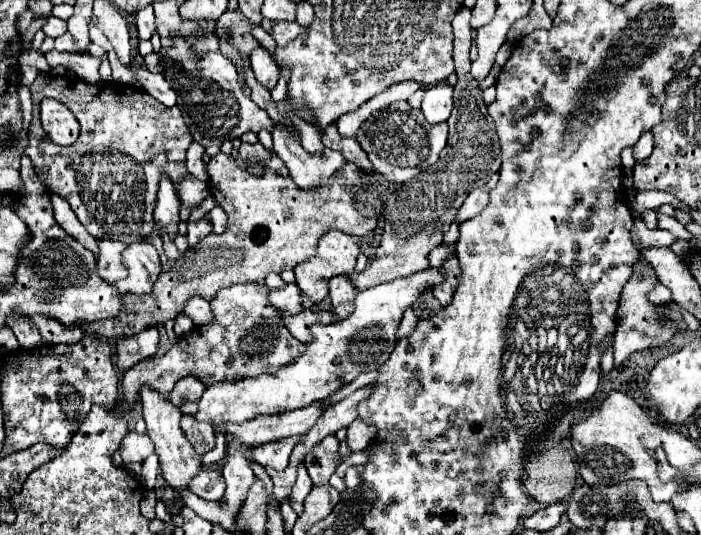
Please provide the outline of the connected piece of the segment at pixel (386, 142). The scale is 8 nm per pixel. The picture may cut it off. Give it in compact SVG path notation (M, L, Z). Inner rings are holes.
M396 102L386 110L374 112L372 118L368 118L358 132L360 146L368 154L374 168L398 184L416 178L418 174L426 172L432 164L436 164L440 152L446 146L446 138L448 138L446 124L430 126L422 112L412 110L408 102Z

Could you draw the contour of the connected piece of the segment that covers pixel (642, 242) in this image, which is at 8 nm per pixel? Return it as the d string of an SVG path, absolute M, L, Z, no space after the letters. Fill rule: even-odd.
M636 218L634 226L632 226L632 240L636 242L638 250L642 250L646 246L666 246L666 248L670 248L678 238L674 238L674 234L668 232L668 230L658 230L658 228L652 230L644 224L642 218Z

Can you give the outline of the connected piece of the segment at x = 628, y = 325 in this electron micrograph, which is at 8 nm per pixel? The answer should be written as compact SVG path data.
M638 258L638 262L634 264L634 272L628 280L628 284L624 286L622 294L620 294L620 306L618 306L618 328L614 334L614 362L616 366L620 366L630 354L646 350L646 348L654 348L654 346L664 346L668 340L674 338L676 328L672 328L672 324L660 324L660 316L656 316L656 308L660 308L658 304L652 304L648 300L648 292L652 292L658 284L658 278L652 270L652 266L648 262L644 262L644 258Z

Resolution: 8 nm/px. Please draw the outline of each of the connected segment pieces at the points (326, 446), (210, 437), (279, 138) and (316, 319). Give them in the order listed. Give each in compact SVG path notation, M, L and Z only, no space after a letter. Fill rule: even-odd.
M328 436L320 444L316 444L316 448L312 448L306 454L304 466L306 466L306 470L308 470L308 474L310 474L312 482L314 482L314 486L328 484L332 472L342 462L342 458L336 456L336 450L338 450L336 436Z
M184 414L180 426L184 428L184 434L188 436L188 440L192 442L192 446L196 448L196 452L200 456L214 448L214 430L212 430L212 424L200 422L192 414Z
M276 126L272 136L274 136L272 150L284 160L292 180L298 180L300 186L310 186L308 184L310 180L314 180L312 186L318 186L320 180L330 180L330 176L334 176L334 172L324 172L324 158L322 158L324 154L304 152L292 128Z
M278 308L280 316L284 316L284 324L288 324L288 330L296 340L306 342L310 338L310 326L314 324L332 324L332 312L320 312L320 310L302 310L298 314L290 314L282 308Z

